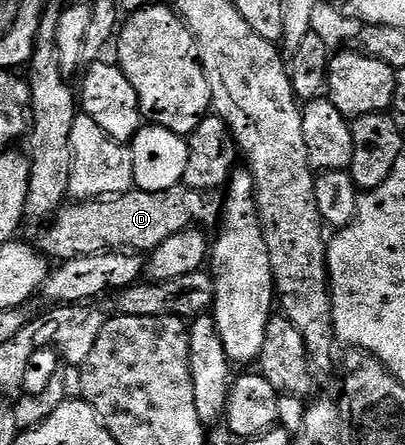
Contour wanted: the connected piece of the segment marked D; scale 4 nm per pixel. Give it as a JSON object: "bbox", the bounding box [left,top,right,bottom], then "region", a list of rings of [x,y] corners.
{"bbox":[38,183,221,262],"region":[[[183,183],[166,191],[133,188],[131,193],[121,193],[118,197],[65,204],[43,226],[44,234],[40,237],[38,249],[45,257],[57,262],[105,251],[151,251],[166,243],[170,235],[178,235],[178,231],[193,226],[215,226],[221,217],[221,198],[212,191],[189,189]]]}

